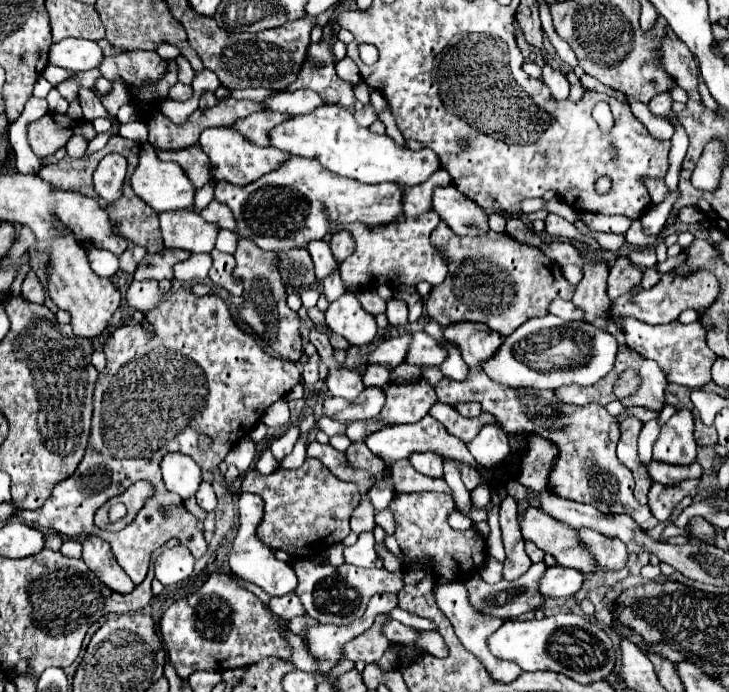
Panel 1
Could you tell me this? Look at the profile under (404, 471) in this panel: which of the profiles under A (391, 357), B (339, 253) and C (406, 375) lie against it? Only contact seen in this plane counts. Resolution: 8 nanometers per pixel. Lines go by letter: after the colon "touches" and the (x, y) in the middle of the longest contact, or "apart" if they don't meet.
A: apart
B: apart
C: apart

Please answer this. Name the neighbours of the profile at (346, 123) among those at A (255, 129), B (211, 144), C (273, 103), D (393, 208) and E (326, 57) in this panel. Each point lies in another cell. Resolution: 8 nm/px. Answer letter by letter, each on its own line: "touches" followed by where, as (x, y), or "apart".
A: touches (275, 126)
B: touches (282, 149)
C: touches (310, 111)
D: touches (345, 176)
E: touches (340, 105)

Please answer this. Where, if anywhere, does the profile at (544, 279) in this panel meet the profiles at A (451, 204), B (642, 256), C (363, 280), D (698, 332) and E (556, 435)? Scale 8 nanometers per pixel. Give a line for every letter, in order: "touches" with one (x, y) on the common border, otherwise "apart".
A: touches (462, 235)
B: apart
C: touches (440, 254)
D: apart
E: touches (477, 322)

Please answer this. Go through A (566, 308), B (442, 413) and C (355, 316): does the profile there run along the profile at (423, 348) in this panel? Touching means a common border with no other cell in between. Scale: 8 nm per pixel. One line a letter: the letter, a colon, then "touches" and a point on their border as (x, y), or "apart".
A: apart
B: apart
C: apart

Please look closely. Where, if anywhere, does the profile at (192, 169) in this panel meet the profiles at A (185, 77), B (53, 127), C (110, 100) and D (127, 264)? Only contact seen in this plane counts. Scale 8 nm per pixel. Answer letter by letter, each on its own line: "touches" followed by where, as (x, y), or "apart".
A: apart
B: apart
C: apart
D: apart

